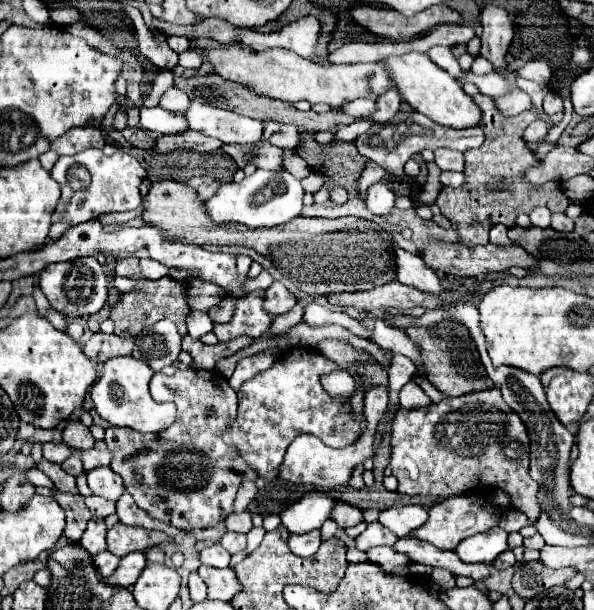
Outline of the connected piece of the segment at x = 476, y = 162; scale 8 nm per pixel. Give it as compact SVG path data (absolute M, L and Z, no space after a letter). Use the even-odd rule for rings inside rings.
M483 93L473 95L475 105L481 109L481 121L479 125L487 133L487 141L479 149L471 149L465 153L465 175L467 181L463 187L443 187L435 205L439 205L441 213L451 221L451 227L461 235L461 243L467 247L489 243L489 229L495 223L503 223L507 227L515 225L515 217L519 213L531 213L531 209L545 205L551 211L565 211L571 205L571 199L561 189L561 183L547 181L539 187L533 187L525 181L523 173L535 165L539 165L539 159L527 149L527 143L523 141L525 127L537 119L531 111L521 115L505 117L495 107L495 101ZM489 181L507 181L505 189L489 189Z

